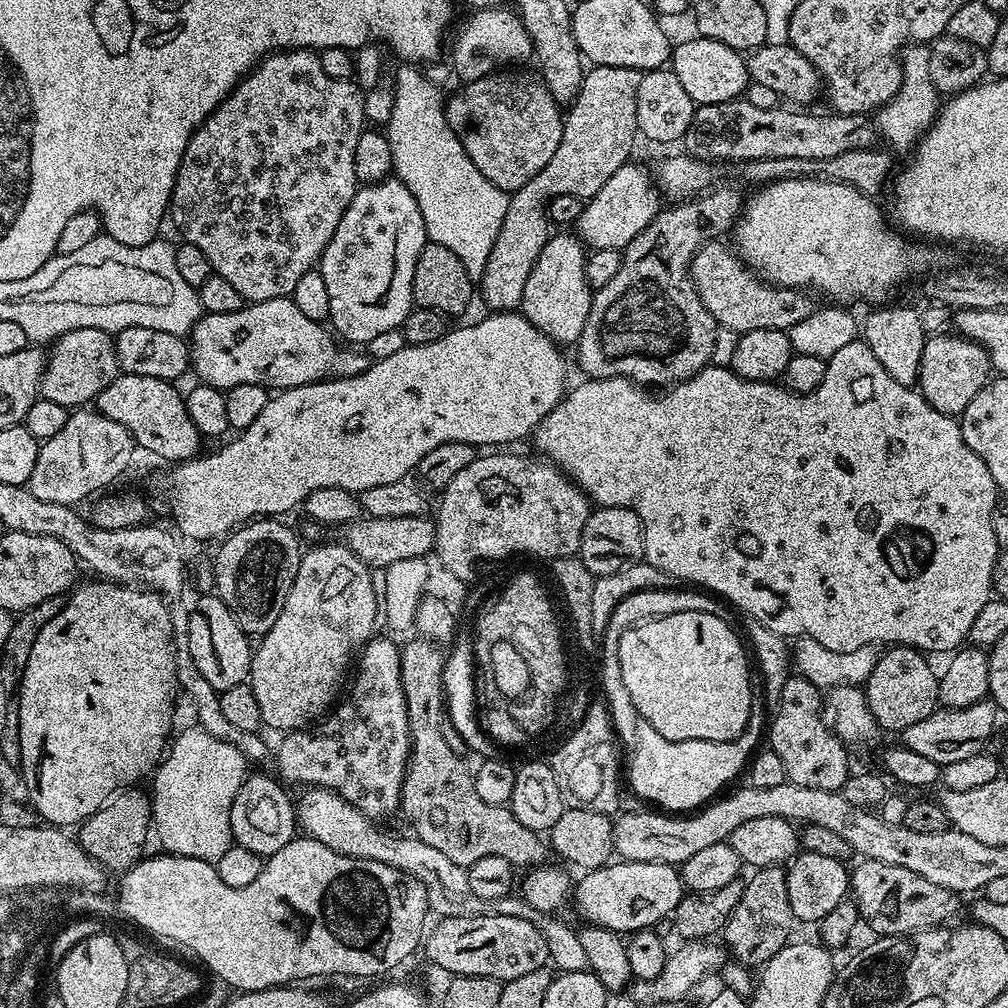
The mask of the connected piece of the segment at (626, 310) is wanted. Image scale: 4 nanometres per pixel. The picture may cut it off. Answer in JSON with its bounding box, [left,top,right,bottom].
[574,187,745,390]

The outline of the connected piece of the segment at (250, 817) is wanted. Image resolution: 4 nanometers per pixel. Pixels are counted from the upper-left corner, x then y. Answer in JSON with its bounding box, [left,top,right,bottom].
[230,773,298,858]

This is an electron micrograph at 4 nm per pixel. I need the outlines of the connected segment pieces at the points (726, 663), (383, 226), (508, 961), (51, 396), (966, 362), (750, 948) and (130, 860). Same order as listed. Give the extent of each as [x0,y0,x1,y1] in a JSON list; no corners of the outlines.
[[618,612,752,742],[318,178,427,346],[426,915,549,982],[39,328,121,410],[918,334,994,417],[722,866,794,966],[78,790,154,870]]

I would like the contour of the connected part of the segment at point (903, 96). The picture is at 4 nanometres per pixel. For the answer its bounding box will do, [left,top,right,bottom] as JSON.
[874,46,942,154]

